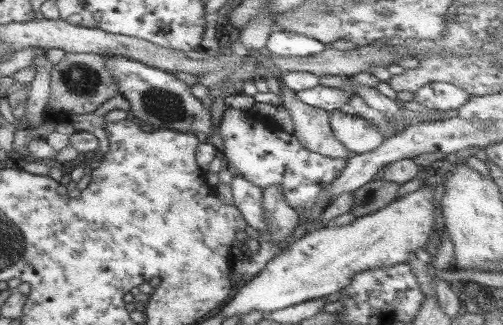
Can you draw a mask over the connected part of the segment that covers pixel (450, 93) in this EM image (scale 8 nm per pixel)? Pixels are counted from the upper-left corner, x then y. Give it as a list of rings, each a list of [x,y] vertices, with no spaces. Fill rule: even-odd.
[[[430,82],[420,87],[415,93],[413,100],[423,105],[425,109],[442,111],[458,110],[468,100],[465,92],[458,87],[443,82]]]

